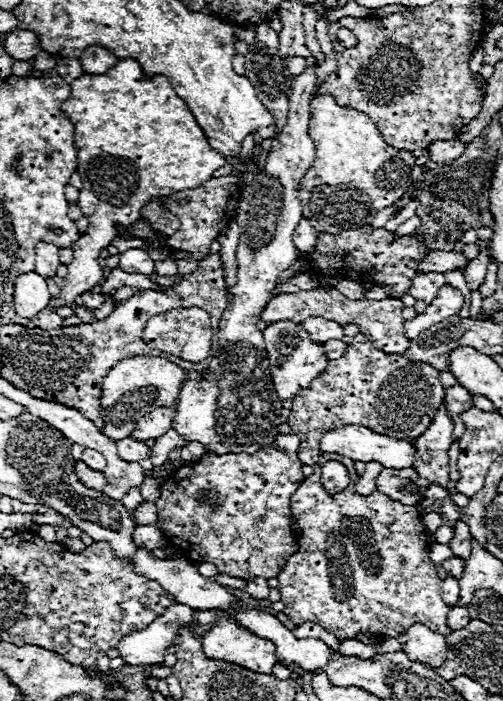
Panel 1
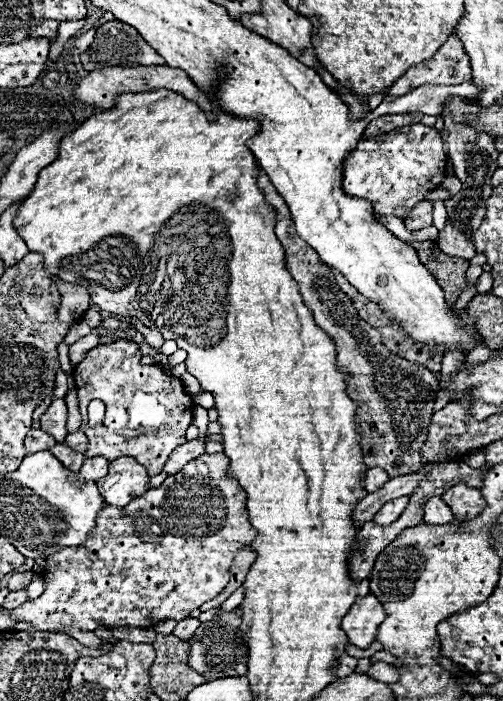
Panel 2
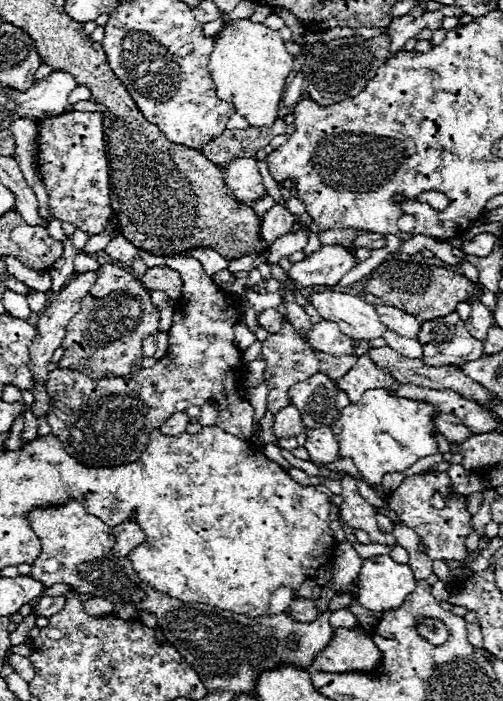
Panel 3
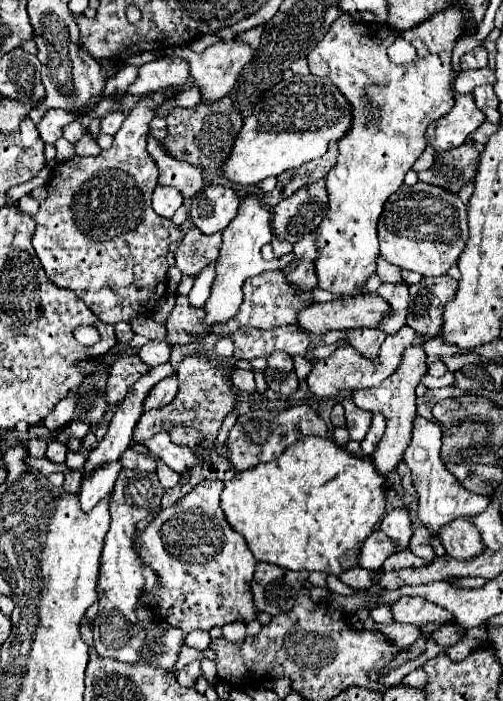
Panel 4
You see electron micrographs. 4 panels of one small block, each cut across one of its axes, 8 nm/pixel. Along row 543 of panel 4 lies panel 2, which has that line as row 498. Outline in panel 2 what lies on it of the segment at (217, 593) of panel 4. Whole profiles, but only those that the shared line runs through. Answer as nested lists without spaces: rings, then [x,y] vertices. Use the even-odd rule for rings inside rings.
[[[218,452],[218,454],[202,454],[200,458],[188,462],[178,474],[174,476],[168,476],[164,480],[162,486],[158,488],[150,488],[146,494],[142,494],[140,498],[132,500],[130,504],[126,504],[124,508],[116,508],[116,506],[104,506],[102,512],[98,514],[98,520],[96,520],[96,528],[92,532],[92,538],[88,542],[84,542],[82,546],[76,546],[76,548],[62,548],[58,550],[56,554],[52,554],[48,558],[48,566],[44,568],[42,576],[44,576],[44,582],[46,582],[46,590],[40,598],[36,600],[30,600],[30,602],[24,602],[22,606],[10,610],[10,620],[18,622],[18,620],[26,620],[30,622],[36,630],[40,632],[54,632],[62,626],[76,626],[84,632],[92,632],[96,628],[110,628],[110,626],[120,626],[120,624],[128,624],[128,626],[136,626],[136,628],[148,628],[148,626],[156,626],[160,620],[184,620],[190,616],[192,610],[198,610],[204,602],[216,598],[222,588],[228,584],[230,580],[230,566],[232,566],[232,560],[234,556],[238,554],[240,548],[244,546],[250,546],[252,540],[256,538],[256,528],[250,526],[248,522],[248,512],[246,512],[246,492],[238,486],[236,480],[228,478],[226,474],[226,466],[228,466],[228,458]]]

